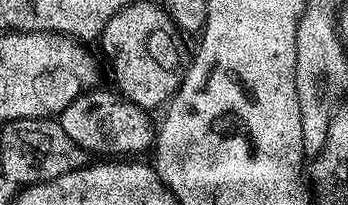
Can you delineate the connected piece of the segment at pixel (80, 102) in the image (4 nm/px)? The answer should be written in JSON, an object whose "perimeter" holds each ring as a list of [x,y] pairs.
{"perimeter":[[[109,90],[81,92],[59,114],[58,121],[66,130],[66,135],[92,156],[140,156],[143,155],[140,154],[143,150],[151,151],[158,133],[154,122],[152,126],[151,116],[148,115],[151,113],[145,107]]]}

